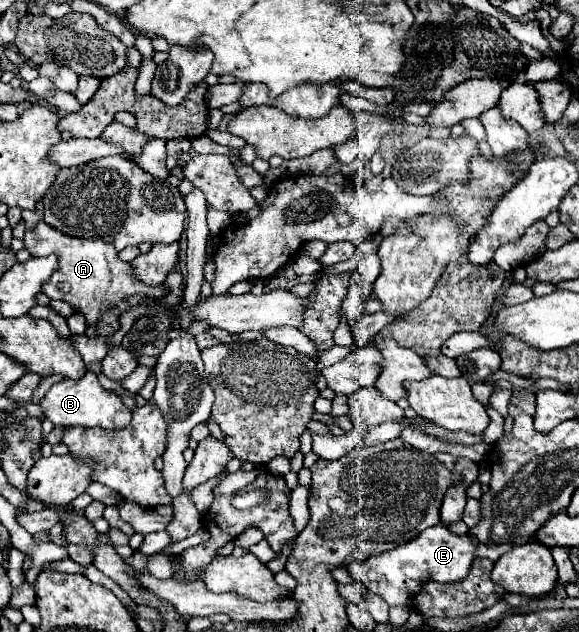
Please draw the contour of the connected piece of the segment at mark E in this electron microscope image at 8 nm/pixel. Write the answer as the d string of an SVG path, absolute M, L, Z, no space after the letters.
M438 525L438 527L428 527L416 539L404 543L402 547L374 555L360 563L350 563L348 569L356 581L360 581L370 591L382 595L390 607L394 605L412 607L410 597L414 591L420 589L424 581L434 579L438 583L452 583L466 577L466 573L470 571L470 563L474 559L476 545L478 545L476 539L470 539L470 535L460 537L446 531L444 525Z

